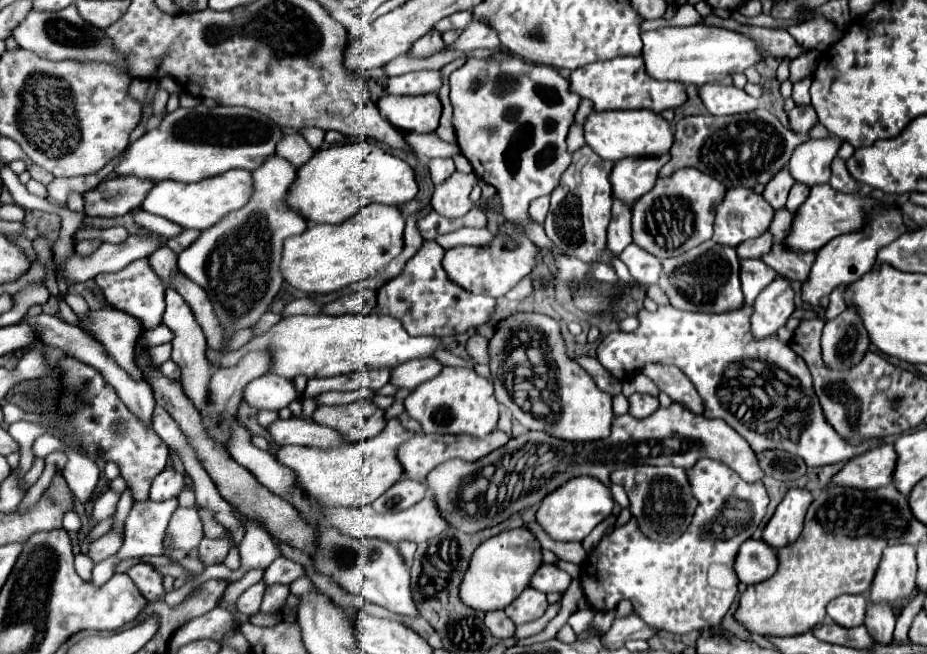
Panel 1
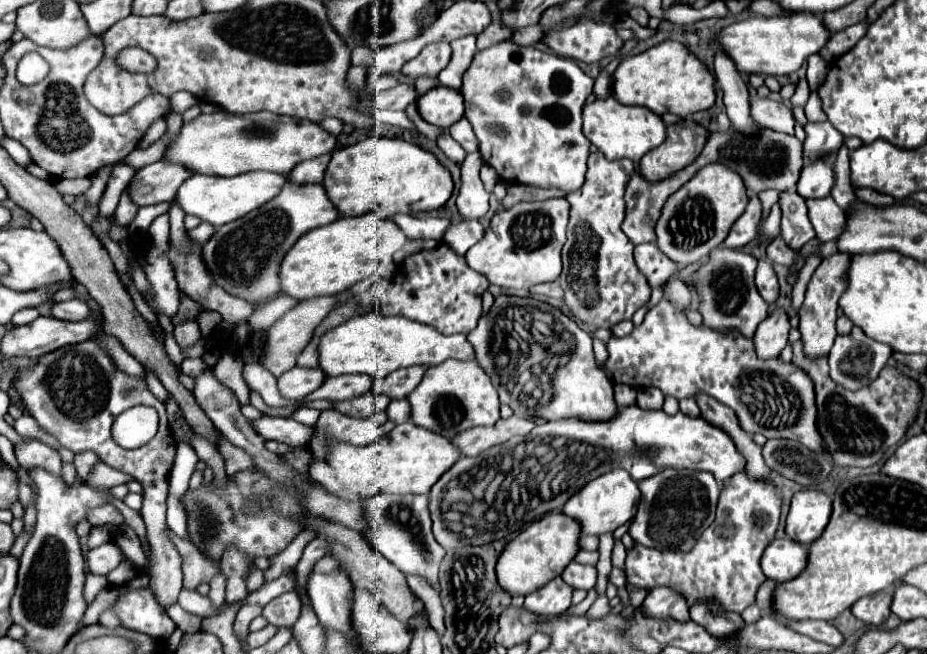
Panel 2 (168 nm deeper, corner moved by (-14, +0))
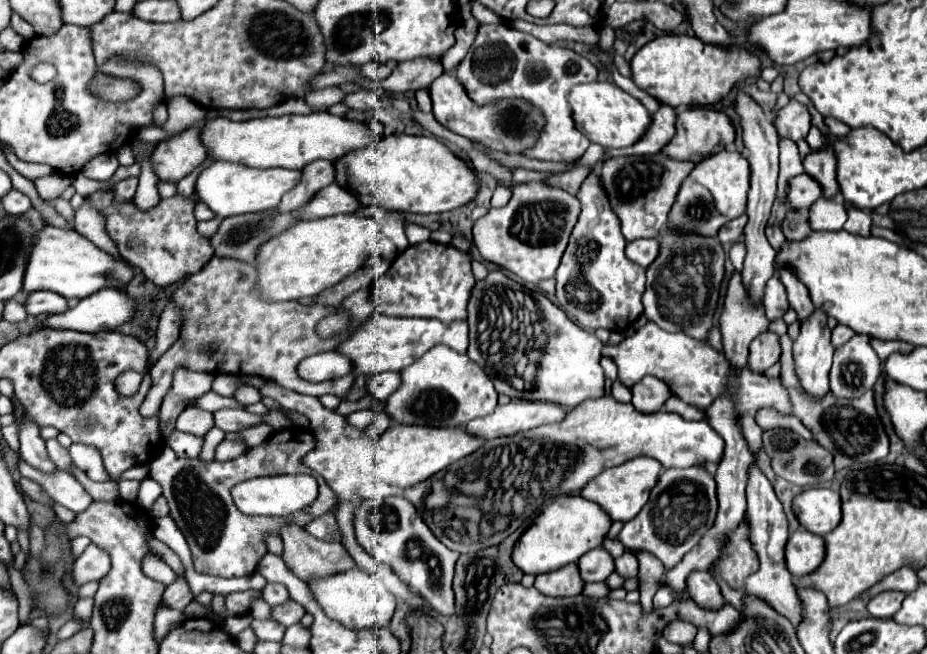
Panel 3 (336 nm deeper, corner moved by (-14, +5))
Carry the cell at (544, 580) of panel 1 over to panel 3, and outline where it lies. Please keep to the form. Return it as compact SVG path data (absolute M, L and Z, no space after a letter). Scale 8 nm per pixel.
M602 546L586 552L586 556L578 560L578 568L580 568L584 582L602 582L616 570L614 558Z

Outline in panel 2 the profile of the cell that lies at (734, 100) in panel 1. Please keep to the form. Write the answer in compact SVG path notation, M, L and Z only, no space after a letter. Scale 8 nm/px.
M752 97L750 99L750 113L754 113L754 121L758 121L762 127L776 129L776 131L782 131L788 135L794 133L792 109L788 109L780 101Z

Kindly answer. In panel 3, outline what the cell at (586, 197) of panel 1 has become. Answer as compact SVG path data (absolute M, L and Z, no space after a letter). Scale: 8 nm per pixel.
M594 172L586 178L576 196L582 202L582 212L556 270L558 306L582 328L626 330L644 312L640 302L646 282L644 268L626 258L626 240L620 232L620 220L612 212L606 192L600 186L600 178Z

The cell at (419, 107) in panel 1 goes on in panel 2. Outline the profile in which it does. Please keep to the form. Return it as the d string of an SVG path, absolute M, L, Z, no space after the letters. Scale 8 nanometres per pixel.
M442 85L426 91L416 101L416 107L424 121L438 127L450 127L464 115L462 93L456 89L442 87Z

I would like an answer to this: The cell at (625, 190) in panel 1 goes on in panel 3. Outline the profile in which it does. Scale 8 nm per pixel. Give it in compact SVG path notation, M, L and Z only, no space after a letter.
M694 108L684 110L678 114L676 122L676 136L670 140L670 144L664 146L662 154L670 156L674 160L692 160L700 162L720 150L724 150L728 144L732 144L736 138L736 128L732 126L732 120L720 112L720 110L706 110L706 108Z

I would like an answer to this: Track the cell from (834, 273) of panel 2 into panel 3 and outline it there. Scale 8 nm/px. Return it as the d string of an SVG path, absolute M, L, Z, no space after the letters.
M816 310L802 326L794 342L794 370L806 394L820 400L830 392L828 372L832 366L834 346L826 326L826 312Z

